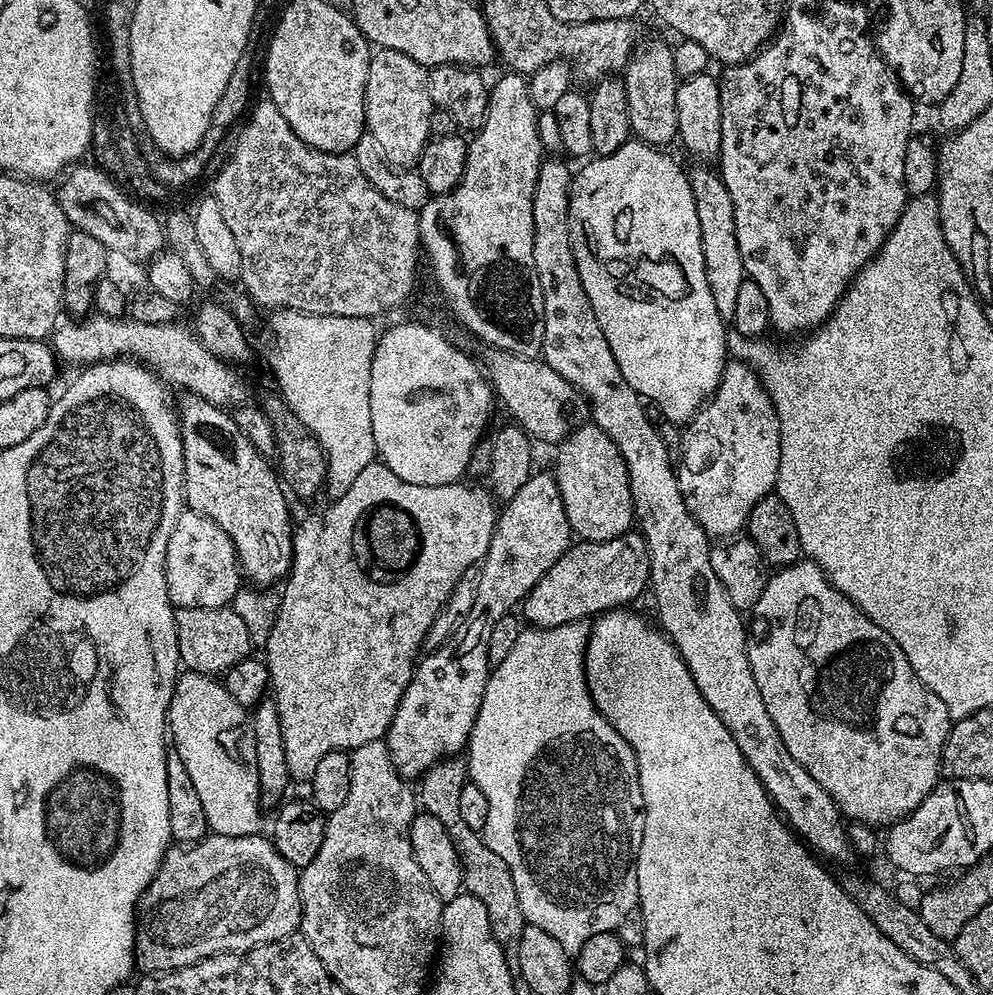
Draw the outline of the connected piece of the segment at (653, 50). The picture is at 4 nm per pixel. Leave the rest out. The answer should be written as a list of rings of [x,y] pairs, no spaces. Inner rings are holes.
[[[644,40],[637,43],[628,67],[622,73],[630,106],[630,126],[632,136],[643,144],[668,146],[677,139],[678,106],[676,105],[676,85],[678,77],[674,70],[673,45],[664,40]]]

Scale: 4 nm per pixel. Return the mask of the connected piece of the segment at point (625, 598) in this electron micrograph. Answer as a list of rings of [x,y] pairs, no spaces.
[[[629,530],[609,540],[573,543],[524,597],[523,619],[528,619],[527,623],[533,628],[553,628],[587,621],[613,608],[631,605],[631,600],[646,592],[651,575],[648,544],[639,531]]]

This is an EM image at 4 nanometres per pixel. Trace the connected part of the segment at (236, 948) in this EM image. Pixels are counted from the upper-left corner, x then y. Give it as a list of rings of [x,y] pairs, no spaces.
[[[209,834],[202,840],[195,841],[187,846],[169,847],[168,853],[162,858],[160,868],[156,871],[155,878],[150,886],[140,896],[140,903],[136,913],[136,946],[134,949],[134,964],[141,968],[144,974],[159,974],[173,972],[182,966],[197,964],[202,958],[217,956],[220,952],[249,952],[259,944],[269,944],[275,940],[281,940],[293,935],[300,926],[300,878],[298,870],[272,844],[267,835],[254,836],[218,836]]]

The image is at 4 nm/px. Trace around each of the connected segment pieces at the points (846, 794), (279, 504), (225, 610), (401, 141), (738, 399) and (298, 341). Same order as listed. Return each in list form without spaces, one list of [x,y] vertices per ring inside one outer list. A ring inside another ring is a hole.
[[[801,558],[789,568],[781,568],[773,571],[764,581],[762,598],[758,598],[754,609],[756,617],[750,620],[748,634],[748,657],[750,658],[750,670],[754,670],[754,678],[758,682],[758,691],[762,694],[762,702],[766,702],[766,710],[770,718],[782,734],[782,742],[786,742],[786,750],[794,754],[794,758],[834,798],[834,802],[840,808],[841,813],[849,821],[857,824],[871,824],[873,826],[891,826],[906,817],[921,804],[925,798],[936,789],[942,779],[940,759],[946,746],[948,730],[953,726],[953,719],[948,715],[946,706],[942,706],[942,700],[938,694],[934,694],[914,674],[906,654],[894,642],[890,634],[884,632],[883,627],[877,624],[873,617],[862,614],[862,610],[850,598],[846,598],[836,589],[836,585],[828,581],[825,569],[819,568],[810,558]]]
[[[184,394],[178,400],[180,437],[184,451],[184,498],[191,511],[218,522],[218,526],[226,530],[236,547],[241,573],[247,579],[249,576],[253,585],[276,586],[287,577],[292,567],[294,519],[288,513],[289,497],[277,469],[271,468],[273,465],[255,449],[235,419],[224,412],[227,411],[221,405],[206,402],[201,396]]]
[[[186,606],[176,608],[176,633],[181,665],[189,672],[219,677],[230,666],[238,666],[247,656],[253,655],[254,645],[242,618],[230,606]]]
[[[389,48],[371,53],[364,99],[364,123],[366,131],[378,138],[382,150],[386,150],[386,158],[390,158],[392,164],[412,166],[419,161],[430,139],[430,114],[433,107],[428,89],[428,72],[423,64]]]
[[[736,358],[724,365],[724,373],[720,379],[720,384],[714,390],[714,394],[697,410],[695,416],[688,421],[686,427],[683,429],[680,442],[682,455],[680,455],[678,461],[678,475],[680,478],[682,498],[686,502],[686,506],[692,512],[694,519],[702,526],[702,530],[709,538],[735,537],[737,533],[747,525],[750,510],[754,510],[756,503],[758,503],[763,496],[769,495],[769,493],[777,487],[780,479],[780,423],[778,422],[778,416],[772,405],[772,397],[770,393],[764,389],[764,381],[757,374],[756,369],[748,364],[742,363],[740,359]]]
[[[281,308],[271,313],[268,328],[272,331],[272,345],[268,348],[268,364],[276,375],[276,384],[284,395],[283,403],[288,411],[300,420],[300,425],[319,442],[328,460],[326,492],[335,498],[350,490],[350,482],[377,459],[374,430],[370,422],[370,366],[378,339],[378,328],[369,318],[345,316],[319,316]]]

